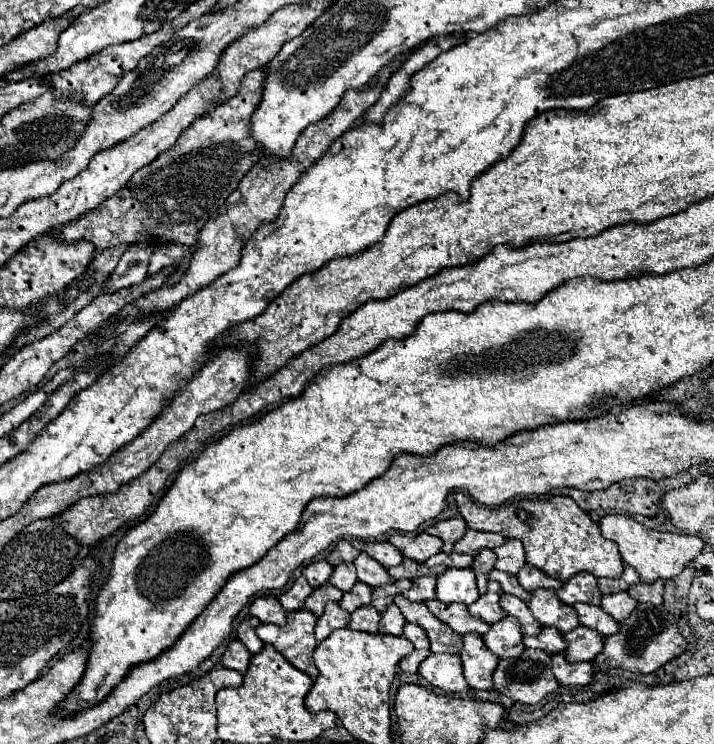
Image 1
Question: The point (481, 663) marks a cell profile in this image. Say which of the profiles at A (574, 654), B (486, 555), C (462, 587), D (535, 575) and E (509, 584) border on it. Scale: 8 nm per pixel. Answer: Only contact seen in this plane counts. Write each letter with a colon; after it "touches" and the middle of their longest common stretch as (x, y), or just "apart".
A: apart
B: apart
C: apart
D: apart
E: apart

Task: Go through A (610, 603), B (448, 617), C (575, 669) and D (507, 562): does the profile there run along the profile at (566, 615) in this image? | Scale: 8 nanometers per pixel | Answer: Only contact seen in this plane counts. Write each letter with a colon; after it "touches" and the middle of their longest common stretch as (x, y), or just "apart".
A: apart
B: apart
C: apart
D: apart

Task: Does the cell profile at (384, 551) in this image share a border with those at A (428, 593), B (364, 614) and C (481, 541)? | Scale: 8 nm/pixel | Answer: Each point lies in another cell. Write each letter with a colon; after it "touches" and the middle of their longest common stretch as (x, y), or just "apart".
A: apart
B: apart
C: apart

